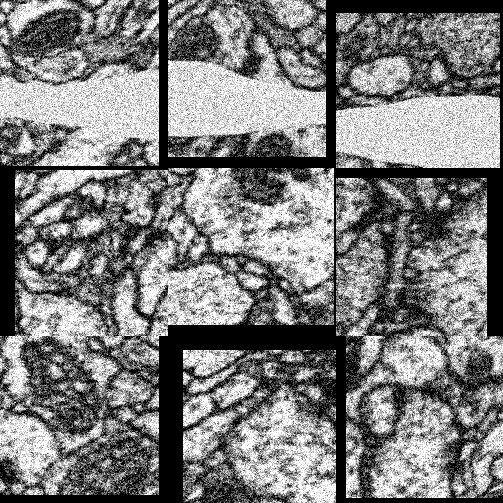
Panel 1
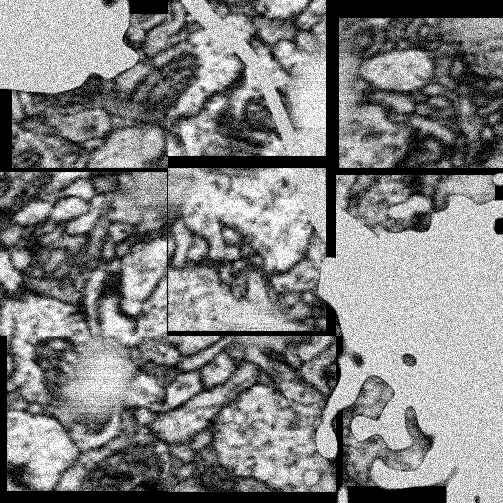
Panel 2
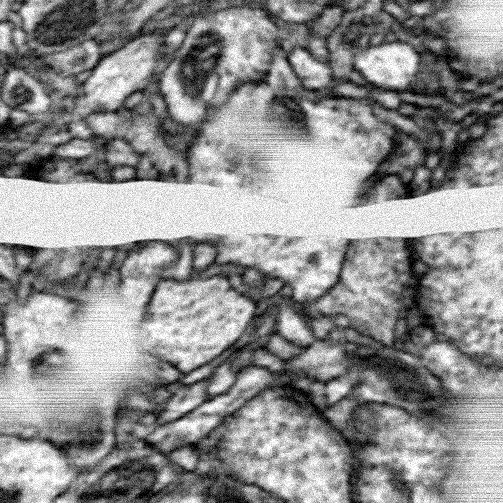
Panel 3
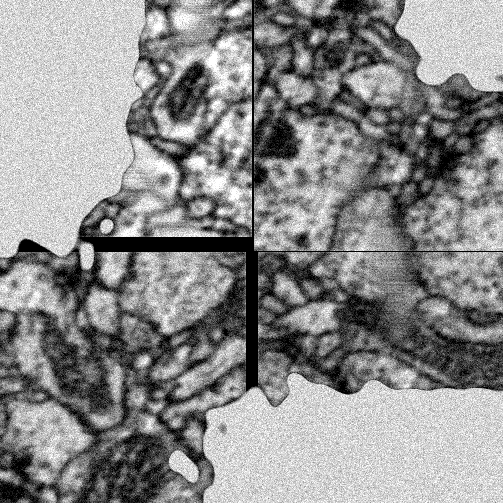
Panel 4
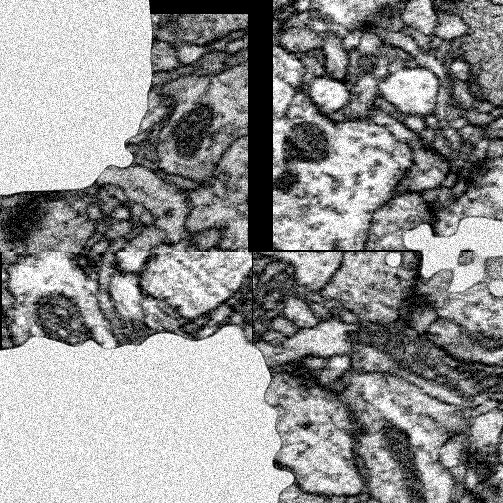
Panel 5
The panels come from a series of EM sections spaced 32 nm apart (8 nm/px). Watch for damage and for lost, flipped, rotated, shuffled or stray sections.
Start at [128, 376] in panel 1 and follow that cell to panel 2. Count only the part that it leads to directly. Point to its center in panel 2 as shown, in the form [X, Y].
[142, 390]

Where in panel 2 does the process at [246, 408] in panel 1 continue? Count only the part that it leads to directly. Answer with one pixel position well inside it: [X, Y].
[179, 425]

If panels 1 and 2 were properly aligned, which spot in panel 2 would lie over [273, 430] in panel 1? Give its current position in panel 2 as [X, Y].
[253, 414]

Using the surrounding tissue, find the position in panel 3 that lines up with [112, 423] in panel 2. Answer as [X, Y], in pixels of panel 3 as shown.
[105, 442]

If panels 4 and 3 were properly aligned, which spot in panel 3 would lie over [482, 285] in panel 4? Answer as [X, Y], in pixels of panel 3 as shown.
[490, 331]

